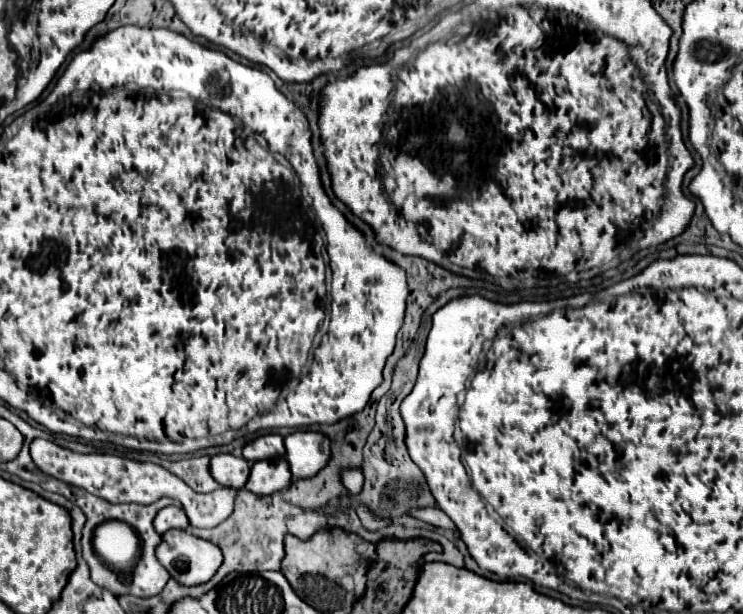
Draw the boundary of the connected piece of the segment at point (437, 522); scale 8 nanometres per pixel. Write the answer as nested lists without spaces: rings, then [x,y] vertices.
[[[413,507],[413,509],[409,509],[409,515],[425,521],[425,523],[429,523],[429,525],[435,525],[435,527],[455,529],[455,527],[449,523],[449,517],[447,517],[439,507]]]

